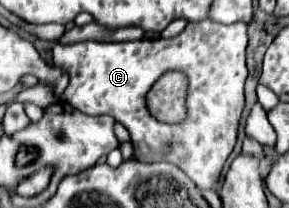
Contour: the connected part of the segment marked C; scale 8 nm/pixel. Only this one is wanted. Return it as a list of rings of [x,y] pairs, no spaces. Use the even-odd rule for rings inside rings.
[[[202,20],[202,22],[190,22],[182,34],[170,38],[170,40],[136,40],[136,42],[96,42],[96,40],[86,40],[86,42],[76,42],[76,44],[60,44],[56,42],[54,44],[54,50],[52,50],[52,64],[64,68],[68,74],[70,74],[70,84],[64,92],[64,100],[70,102],[74,108],[82,110],[84,114],[110,114],[114,116],[120,124],[126,126],[126,130],[130,132],[132,136],[132,144],[136,148],[136,154],[134,158],[140,160],[140,162],[170,162],[174,166],[178,166],[180,170],[184,170],[184,174],[188,174],[188,178],[192,178],[192,182],[200,188],[200,190],[206,190],[206,188],[212,188],[212,184],[218,180],[220,172],[222,172],[222,166],[226,162],[226,158],[230,156],[234,144],[236,144],[236,138],[238,138],[238,120],[240,120],[240,114],[244,110],[244,82],[246,82],[246,76],[248,76],[248,70],[246,70],[246,44],[248,44],[248,36],[246,36],[246,26],[244,24],[232,24],[232,26],[224,26],[224,24],[218,24],[214,20]],[[168,70],[180,70],[188,76],[190,84],[188,84],[188,118],[186,122],[182,124],[162,124],[158,122],[156,118],[150,116],[150,112],[146,110],[146,102],[144,102],[144,94],[150,90],[150,86],[154,84],[154,80],[158,80],[164,72]]]

